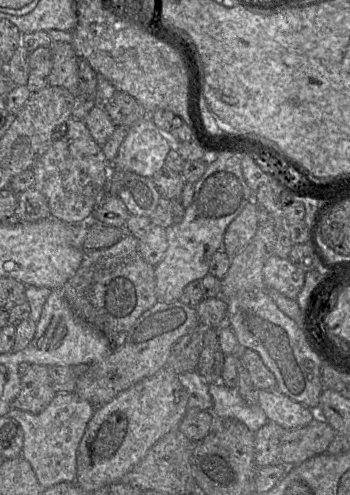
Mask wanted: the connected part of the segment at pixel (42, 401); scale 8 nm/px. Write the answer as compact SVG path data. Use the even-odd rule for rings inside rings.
M31 364L21 377L21 388L11 408L37 414L43 411L56 396L49 374L44 365Z

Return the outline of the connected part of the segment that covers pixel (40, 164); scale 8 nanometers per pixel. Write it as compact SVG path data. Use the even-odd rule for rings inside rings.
M71 118L66 126L58 131L58 139L47 152L33 165L34 187L48 200L51 217L69 224L81 224L89 221L102 194L106 191L111 164L106 160L102 147L95 142L85 122Z

